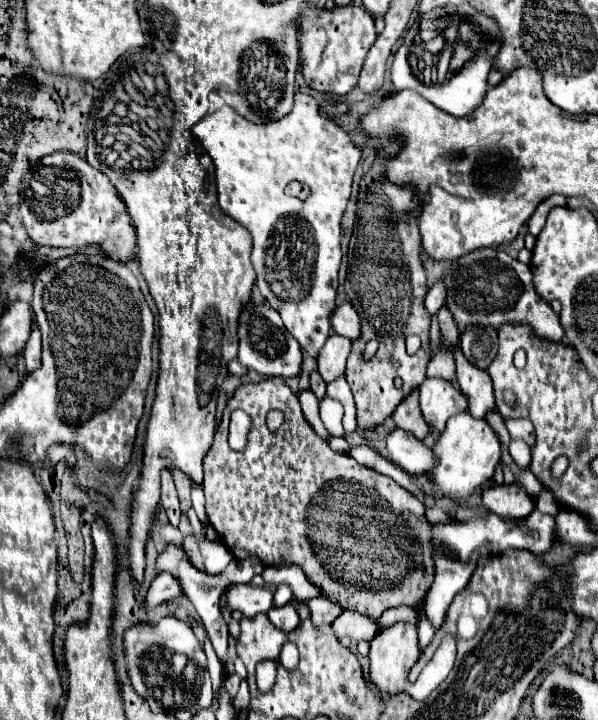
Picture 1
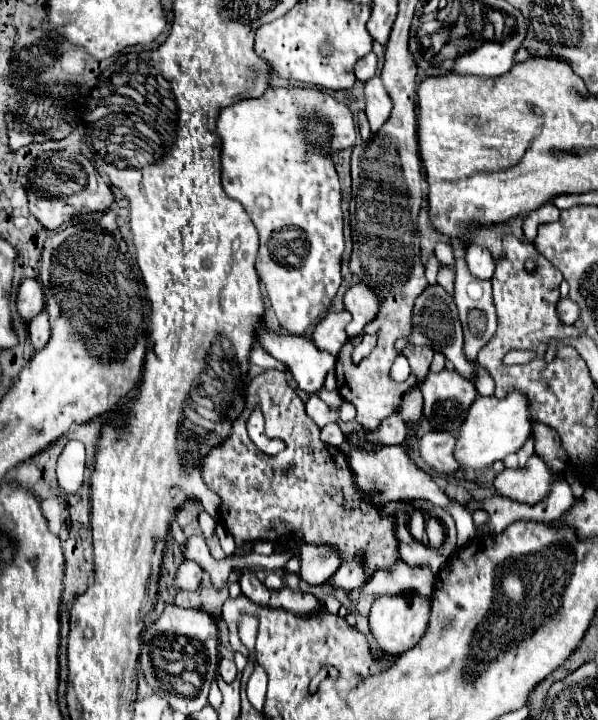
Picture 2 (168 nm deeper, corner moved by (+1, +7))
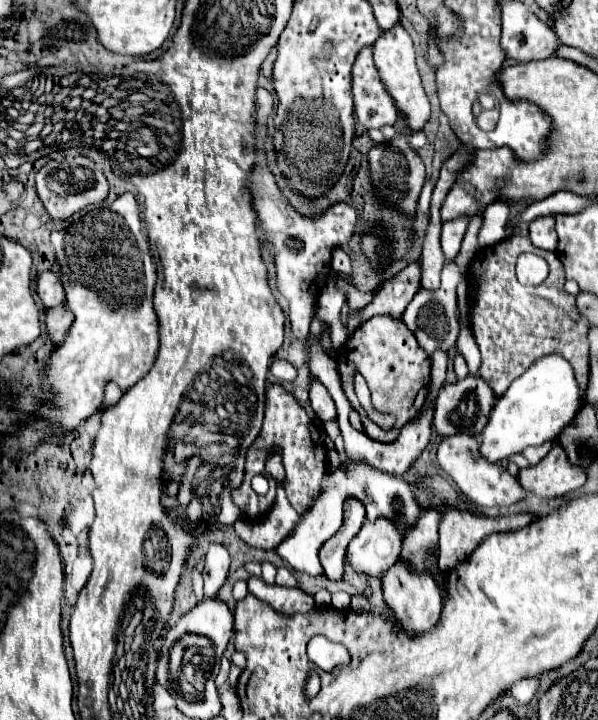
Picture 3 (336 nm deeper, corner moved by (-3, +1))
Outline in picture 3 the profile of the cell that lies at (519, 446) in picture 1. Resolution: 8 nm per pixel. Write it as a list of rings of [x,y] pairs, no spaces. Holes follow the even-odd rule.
[[[550,441],[550,443],[544,443],[544,445],[540,445],[540,447],[528,447],[522,455],[530,461],[530,465],[536,465],[536,463],[552,449],[552,445],[554,445],[554,443]]]

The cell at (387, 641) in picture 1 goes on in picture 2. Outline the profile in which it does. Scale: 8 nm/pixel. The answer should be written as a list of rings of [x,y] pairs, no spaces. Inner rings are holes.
[[[400,593],[396,597],[380,597],[372,603],[370,631],[386,657],[402,655],[412,649],[424,635],[430,617],[430,601],[418,593]]]

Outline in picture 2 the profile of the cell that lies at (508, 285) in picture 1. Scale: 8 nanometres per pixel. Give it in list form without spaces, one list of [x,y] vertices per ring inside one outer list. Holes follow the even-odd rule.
[[[560,299],[556,311],[564,325],[574,325],[574,321],[578,319],[578,305],[574,305],[574,301],[570,299]]]

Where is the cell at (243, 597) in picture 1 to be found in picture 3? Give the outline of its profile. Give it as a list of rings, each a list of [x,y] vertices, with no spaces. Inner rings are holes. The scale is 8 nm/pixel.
[[[280,567],[278,569],[278,575],[276,575],[276,583],[278,585],[284,585],[284,587],[298,587],[300,585],[300,579],[298,579],[298,575],[292,569]]]

